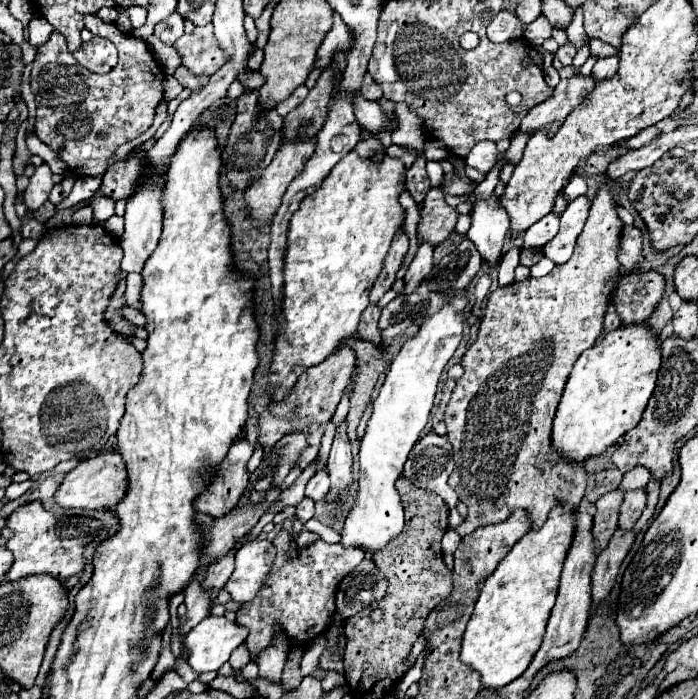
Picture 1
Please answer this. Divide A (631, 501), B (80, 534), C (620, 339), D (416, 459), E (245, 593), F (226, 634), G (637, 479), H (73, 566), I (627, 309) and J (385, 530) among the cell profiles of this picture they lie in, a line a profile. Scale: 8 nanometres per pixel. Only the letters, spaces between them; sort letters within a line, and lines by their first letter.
A
B H
C
D
E
F
G
I
J

